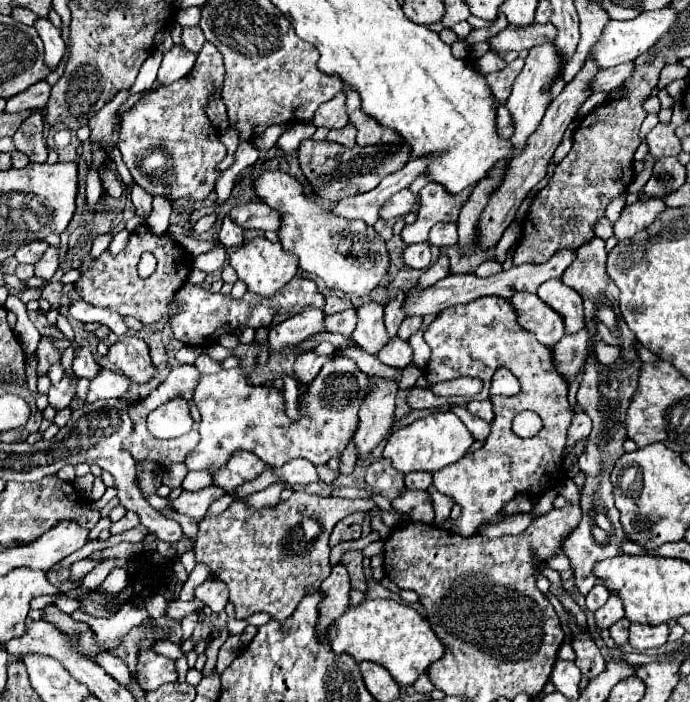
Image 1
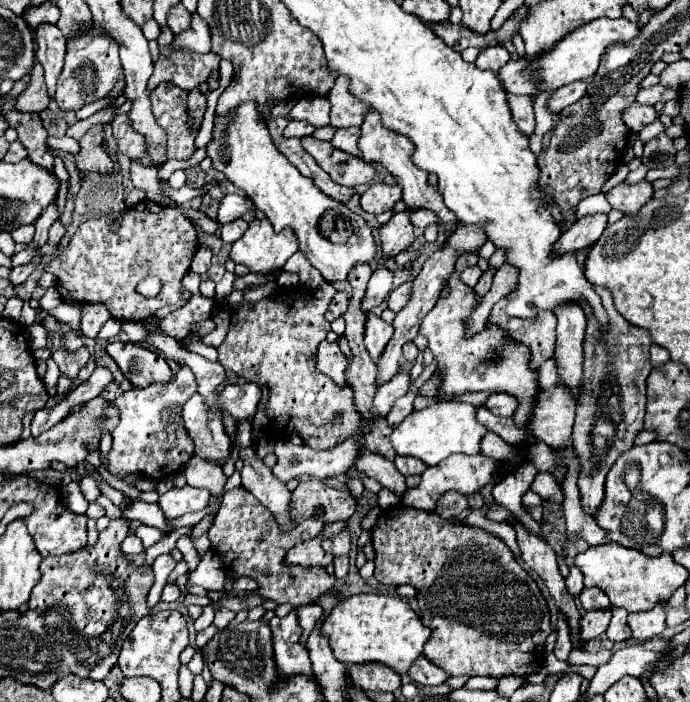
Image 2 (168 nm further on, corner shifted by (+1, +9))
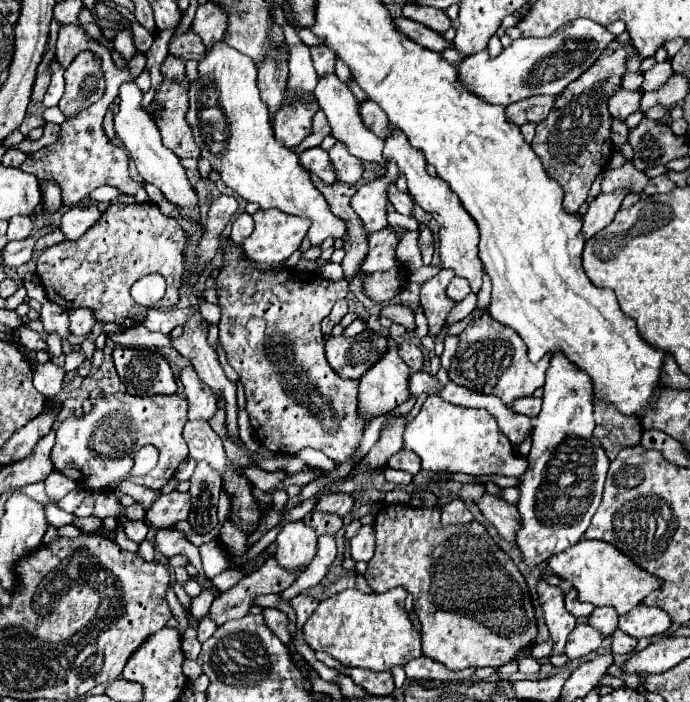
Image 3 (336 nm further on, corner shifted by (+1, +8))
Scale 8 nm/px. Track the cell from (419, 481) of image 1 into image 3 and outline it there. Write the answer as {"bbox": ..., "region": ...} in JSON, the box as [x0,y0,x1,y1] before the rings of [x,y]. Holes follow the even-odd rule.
{"bbox":[388,449,420,475],"region":[[[400,449],[398,453],[394,453],[390,459],[388,459],[388,467],[394,467],[394,469],[402,469],[410,475],[416,475],[420,471],[420,457],[416,457],[412,451],[408,449]]]}

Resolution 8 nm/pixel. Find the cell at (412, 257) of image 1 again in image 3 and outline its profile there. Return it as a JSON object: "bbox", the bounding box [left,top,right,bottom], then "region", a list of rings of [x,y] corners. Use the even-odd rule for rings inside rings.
{"bbox":[382,305,416,331],"region":[[[386,305],[386,307],[382,307],[382,315],[388,317],[392,323],[402,323],[408,331],[416,329],[414,313],[410,309],[404,309],[402,305]]]}

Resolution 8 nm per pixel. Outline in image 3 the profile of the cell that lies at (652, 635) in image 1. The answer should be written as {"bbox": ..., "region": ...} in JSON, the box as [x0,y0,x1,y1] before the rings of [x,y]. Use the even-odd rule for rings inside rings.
{"bbox":[618,603,672,639],"region":[[[640,603],[640,605],[636,605],[636,609],[632,609],[630,613],[620,617],[618,629],[634,639],[642,639],[642,637],[662,635],[670,629],[670,625],[672,625],[672,621],[666,611]]]}

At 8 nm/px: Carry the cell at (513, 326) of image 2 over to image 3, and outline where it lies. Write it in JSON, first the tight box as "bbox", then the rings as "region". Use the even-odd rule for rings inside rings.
{"bbox":[448,315,550,409],"region":[[[482,315],[460,333],[460,345],[452,357],[448,377],[456,385],[462,385],[470,391],[496,395],[512,409],[512,401],[516,401],[516,397],[530,397],[538,387],[544,385],[548,365],[550,357],[544,357],[538,365],[530,363],[528,349],[520,335],[514,329],[500,325],[490,315]]]}

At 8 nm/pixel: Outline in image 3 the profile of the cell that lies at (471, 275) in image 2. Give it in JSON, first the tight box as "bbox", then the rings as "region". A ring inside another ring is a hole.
{"bbox":[446,277,470,301],"region":[[[454,277],[454,279],[450,281],[446,293],[448,293],[448,297],[450,297],[452,301],[462,301],[462,299],[470,293],[470,285],[468,285],[468,281],[464,281],[462,277]]]}

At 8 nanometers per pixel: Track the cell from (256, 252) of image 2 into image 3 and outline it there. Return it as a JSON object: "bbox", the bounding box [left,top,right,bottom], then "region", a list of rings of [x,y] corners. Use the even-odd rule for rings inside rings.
{"bbox":[244,209,308,267],"region":[[[258,209],[254,215],[254,233],[244,239],[246,257],[256,265],[276,267],[284,263],[308,233],[308,221],[280,213],[278,209]]]}

